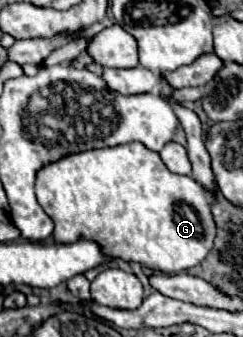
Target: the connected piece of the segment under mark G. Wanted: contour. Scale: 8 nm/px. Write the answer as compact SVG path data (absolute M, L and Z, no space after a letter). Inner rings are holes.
M125 143L61 157L39 169L35 189L39 205L55 223L53 237L57 243L73 243L81 237L93 239L103 245L107 255L123 261L137 261L161 273L191 269L199 265L213 247L217 229L205 199L205 189L187 175L171 173L163 165L159 153L147 149L143 143Z

